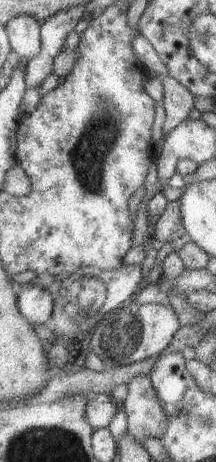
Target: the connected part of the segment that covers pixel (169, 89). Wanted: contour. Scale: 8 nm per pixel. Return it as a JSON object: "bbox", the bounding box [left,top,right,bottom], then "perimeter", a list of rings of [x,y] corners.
{"bbox":[148,73,195,135],"perimeter":[[[148,73],[149,77],[157,78],[164,86],[164,104],[166,109],[166,121],[164,121],[163,131],[167,135],[173,131],[182,121],[189,118],[189,113],[195,107],[195,96],[176,82],[169,75]]]}

